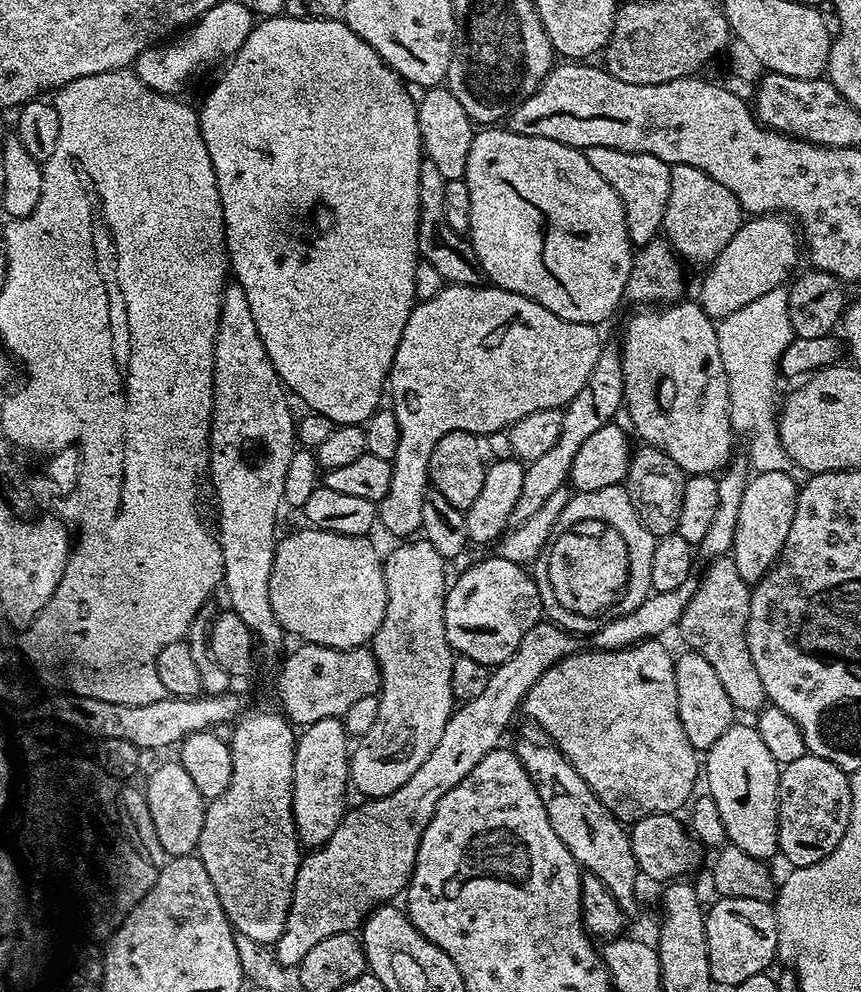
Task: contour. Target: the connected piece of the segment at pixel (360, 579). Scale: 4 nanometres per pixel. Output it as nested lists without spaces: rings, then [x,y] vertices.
[[[303,527],[289,536],[281,535],[276,545],[274,570],[270,574],[270,604],[276,617],[285,633],[293,632],[297,641],[321,644],[323,648],[365,647],[386,618],[389,587],[382,556],[376,553],[368,536],[347,536]]]

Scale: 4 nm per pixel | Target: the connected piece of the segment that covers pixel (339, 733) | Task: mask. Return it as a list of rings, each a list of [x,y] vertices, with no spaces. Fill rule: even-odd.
[[[343,719],[319,720],[307,725],[296,742],[296,782],[294,811],[296,834],[305,849],[321,848],[330,842],[338,826],[349,811],[350,793],[350,734]]]

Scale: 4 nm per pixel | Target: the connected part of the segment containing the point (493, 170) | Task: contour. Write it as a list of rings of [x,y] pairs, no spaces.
[[[484,126],[473,135],[470,142],[470,158],[466,158],[464,180],[468,183],[470,190],[470,218],[466,225],[466,236],[472,241],[472,249],[474,254],[478,254],[478,262],[482,266],[485,277],[495,287],[510,290],[514,294],[522,294],[546,306],[550,314],[558,314],[558,318],[566,322],[600,326],[603,320],[608,320],[615,314],[620,299],[623,301],[626,296],[634,245],[628,239],[628,223],[622,206],[622,198],[618,198],[614,186],[610,186],[610,182],[606,182],[606,178],[602,178],[602,174],[598,174],[598,170],[594,170],[590,162],[586,162],[581,149],[572,148],[569,144],[562,142],[554,142],[554,138],[518,134],[504,126]]]

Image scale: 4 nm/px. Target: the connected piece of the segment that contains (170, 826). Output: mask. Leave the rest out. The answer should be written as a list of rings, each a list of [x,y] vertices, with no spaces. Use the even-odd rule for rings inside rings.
[[[179,762],[164,764],[152,776],[152,793],[146,799],[156,821],[156,832],[169,857],[191,856],[199,849],[204,825],[208,823],[208,804],[194,778]]]

